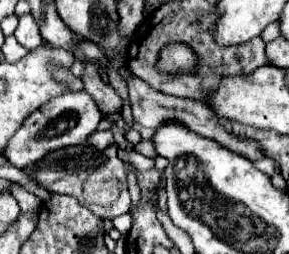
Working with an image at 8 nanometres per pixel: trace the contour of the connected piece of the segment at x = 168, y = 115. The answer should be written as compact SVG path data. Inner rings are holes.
M121 67L121 75L127 77L127 85L129 85L129 97L131 97L131 107L133 107L133 117L139 125L143 127L151 127L151 129L157 129L157 125L161 125L161 121L183 121L183 125L187 125L189 129L193 129L195 133L201 133L203 137L209 137L209 139L215 139L219 143L223 143L225 147L229 147L231 151L235 153L241 153L245 155L247 159L251 161L259 161L265 157L259 141L253 141L253 139L237 139L235 135L231 135L231 131L225 131L223 125L219 125L219 119L215 115L215 111L207 105L207 103L201 103L201 101L193 101L193 99L179 99L179 97L171 97L171 95L165 95L165 93L159 93L155 91L153 87L149 87L143 79L131 75L131 71L127 67Z

